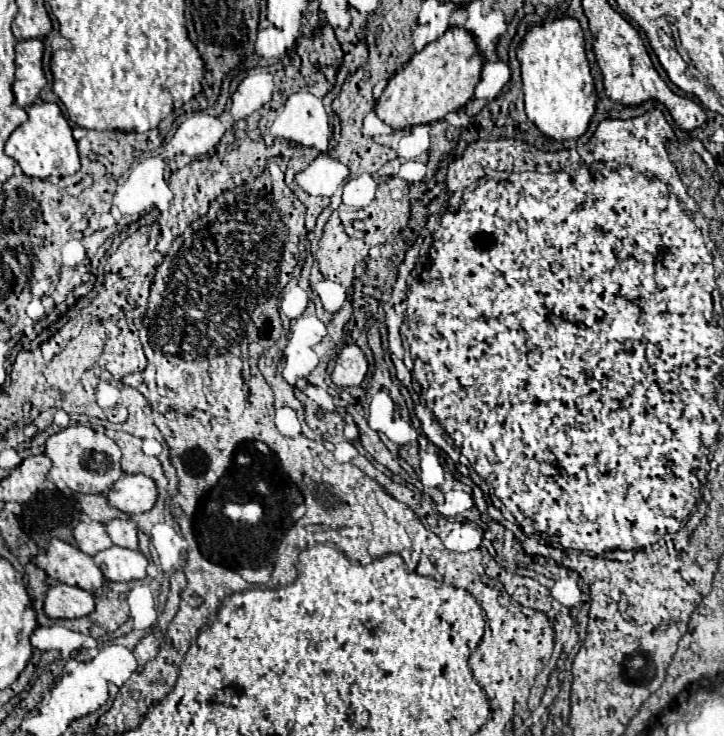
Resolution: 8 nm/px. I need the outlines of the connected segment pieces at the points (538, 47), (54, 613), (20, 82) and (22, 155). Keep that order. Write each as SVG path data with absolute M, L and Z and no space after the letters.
M558 18L544 26L532 26L518 48L518 60L522 64L522 92L528 120L552 140L580 138L594 114L596 90L578 20Z
M58 584L46 592L44 612L48 618L82 618L94 612L94 594L78 586Z
M24 40L16 44L16 82L12 86L16 102L28 108L46 86L46 74L42 68L44 44L42 40Z
M36 102L28 108L28 122L18 126L8 142L6 142L6 154L14 158L22 172L32 178L50 178L50 176L68 176L80 170L80 158L78 158L78 146L72 138L72 128L62 114L58 104L48 102Z

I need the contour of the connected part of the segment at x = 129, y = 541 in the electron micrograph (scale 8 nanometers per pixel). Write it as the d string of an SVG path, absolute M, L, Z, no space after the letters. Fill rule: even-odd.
M118 518L108 522L106 532L116 546L138 550L138 530L130 518Z

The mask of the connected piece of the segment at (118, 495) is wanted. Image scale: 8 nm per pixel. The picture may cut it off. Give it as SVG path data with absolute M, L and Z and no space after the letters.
M122 474L122 478L106 492L106 498L110 506L132 516L148 512L156 504L158 488L148 476Z

